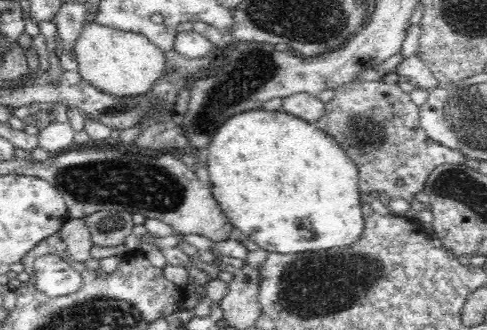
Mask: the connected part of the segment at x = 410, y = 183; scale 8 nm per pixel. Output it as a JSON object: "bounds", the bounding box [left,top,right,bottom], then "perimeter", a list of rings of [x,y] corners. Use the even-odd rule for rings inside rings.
{"bounds":[314,81,468,203],"perimeter":[[[355,81],[339,86],[334,90],[333,98],[325,103],[324,115],[314,123],[324,130],[358,169],[360,193],[385,192],[391,199],[399,199],[411,203],[418,193],[424,191],[426,181],[431,172],[441,164],[464,164],[468,158],[459,151],[440,146],[427,136],[426,130],[420,125],[420,107],[411,99],[410,94],[403,92],[398,83],[387,84],[382,81]],[[395,180],[405,180],[399,187]]]}

